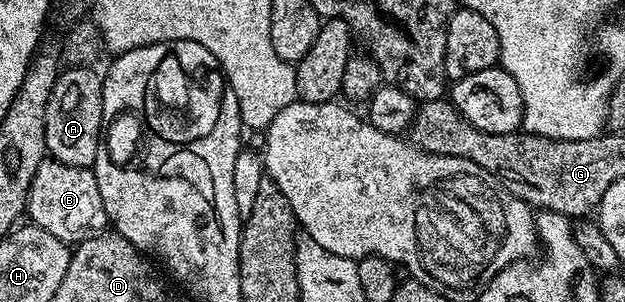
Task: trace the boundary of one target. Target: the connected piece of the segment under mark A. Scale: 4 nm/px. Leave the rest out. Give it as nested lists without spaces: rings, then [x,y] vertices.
[[[71,66],[60,71],[45,114],[48,153],[61,163],[73,167],[91,168],[94,165],[105,127],[103,76],[95,73],[95,70],[91,66]]]

